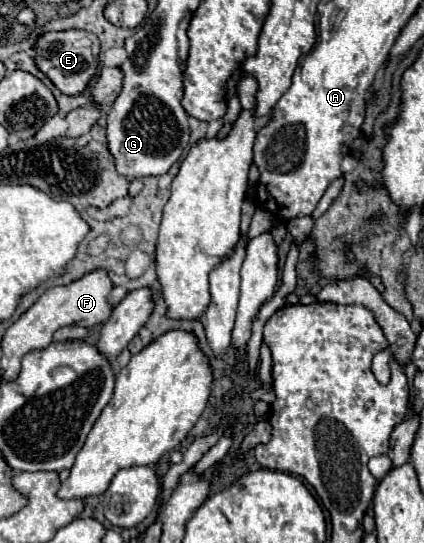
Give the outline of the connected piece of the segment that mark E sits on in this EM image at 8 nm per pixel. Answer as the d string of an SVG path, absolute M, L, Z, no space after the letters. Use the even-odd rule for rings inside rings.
M69 29L69 31L53 31L39 37L35 47L37 67L53 81L53 85L65 95L79 95L87 89L89 81L97 73L99 61L99 41L91 33Z

